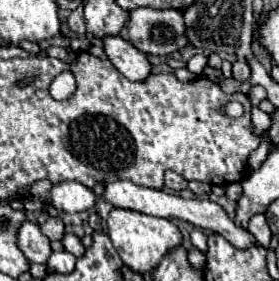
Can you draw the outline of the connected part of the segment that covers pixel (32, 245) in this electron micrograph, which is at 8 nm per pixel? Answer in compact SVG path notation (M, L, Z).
M25 221L21 225L19 235L17 235L17 245L31 263L47 263L51 255L49 239L41 233L39 225L31 221Z

